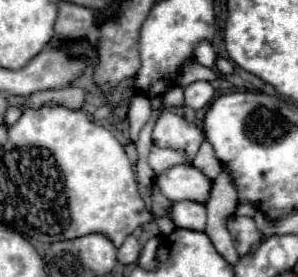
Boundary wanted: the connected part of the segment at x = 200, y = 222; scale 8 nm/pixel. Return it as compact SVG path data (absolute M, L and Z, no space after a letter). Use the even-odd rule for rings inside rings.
M194 200L174 202L170 218L176 228L188 230L204 230L206 228L206 206Z

